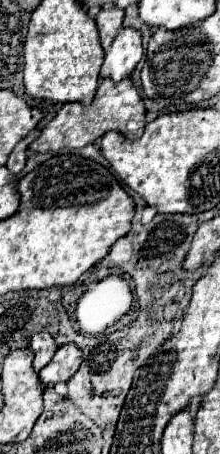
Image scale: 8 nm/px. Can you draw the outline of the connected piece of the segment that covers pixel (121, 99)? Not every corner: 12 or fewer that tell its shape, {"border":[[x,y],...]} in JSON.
{"border":[[131,78],[89,106],[63,104],[31,152],[75,150],[117,130],[137,140],[145,104]]}

